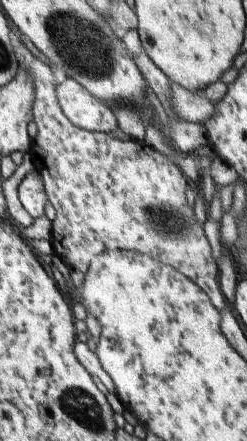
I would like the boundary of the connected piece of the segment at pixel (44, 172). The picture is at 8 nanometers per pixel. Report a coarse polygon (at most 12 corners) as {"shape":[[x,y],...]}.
{"shape":[[24,43],[56,210],[49,240],[86,274],[146,253],[229,308],[184,174],[143,141],[76,128]]}

